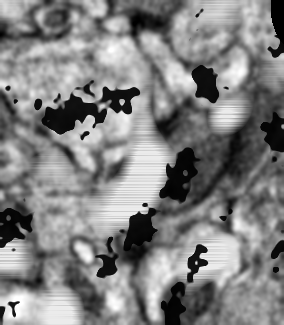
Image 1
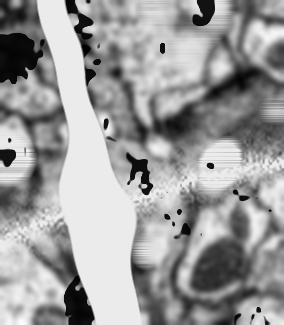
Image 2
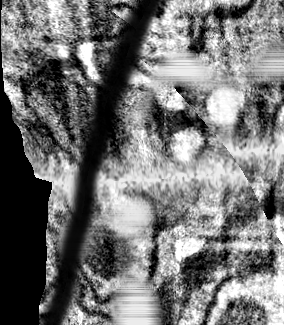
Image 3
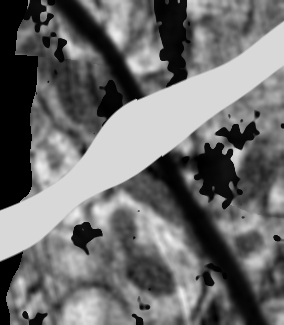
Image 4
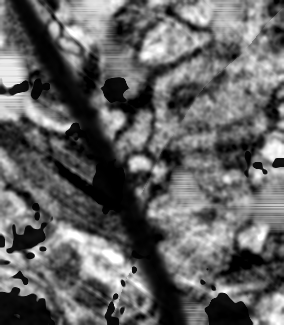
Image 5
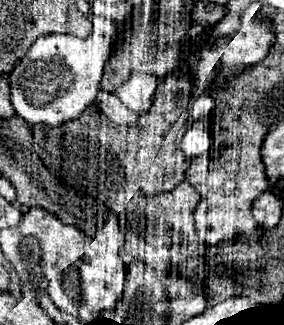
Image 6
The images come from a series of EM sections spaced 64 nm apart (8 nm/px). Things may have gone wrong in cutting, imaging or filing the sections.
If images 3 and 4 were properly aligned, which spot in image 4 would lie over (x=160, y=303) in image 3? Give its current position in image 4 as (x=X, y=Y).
(x=211, y=320)

